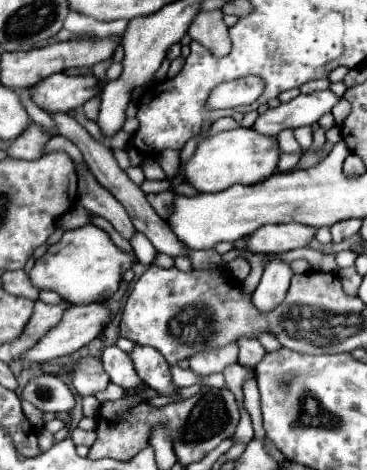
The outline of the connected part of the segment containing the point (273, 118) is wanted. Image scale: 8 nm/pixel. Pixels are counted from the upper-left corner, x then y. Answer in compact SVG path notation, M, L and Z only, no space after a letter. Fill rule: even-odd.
M331 90L313 92L309 96L301 94L293 98L289 104L279 104L277 108L269 108L265 114L261 114L253 128L261 134L275 136L285 128L297 128L297 126L311 126L317 124L317 120L331 112L331 108L339 102L339 98Z

